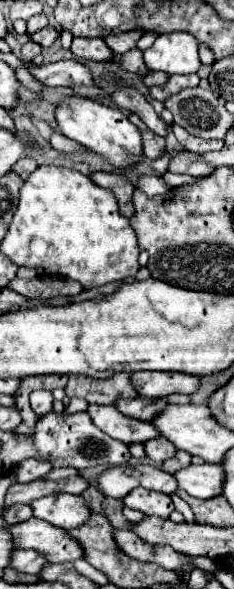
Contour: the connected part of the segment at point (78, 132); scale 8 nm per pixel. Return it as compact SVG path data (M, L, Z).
M65 96L55 106L55 120L57 120L59 130L67 138L71 138L71 140L99 152L115 168L123 168L123 170L131 168L137 162L139 154L141 154L141 134L127 120L127 116L121 110L113 110L113 108L103 106L103 104L99 104L95 100L89 100L89 98Z

